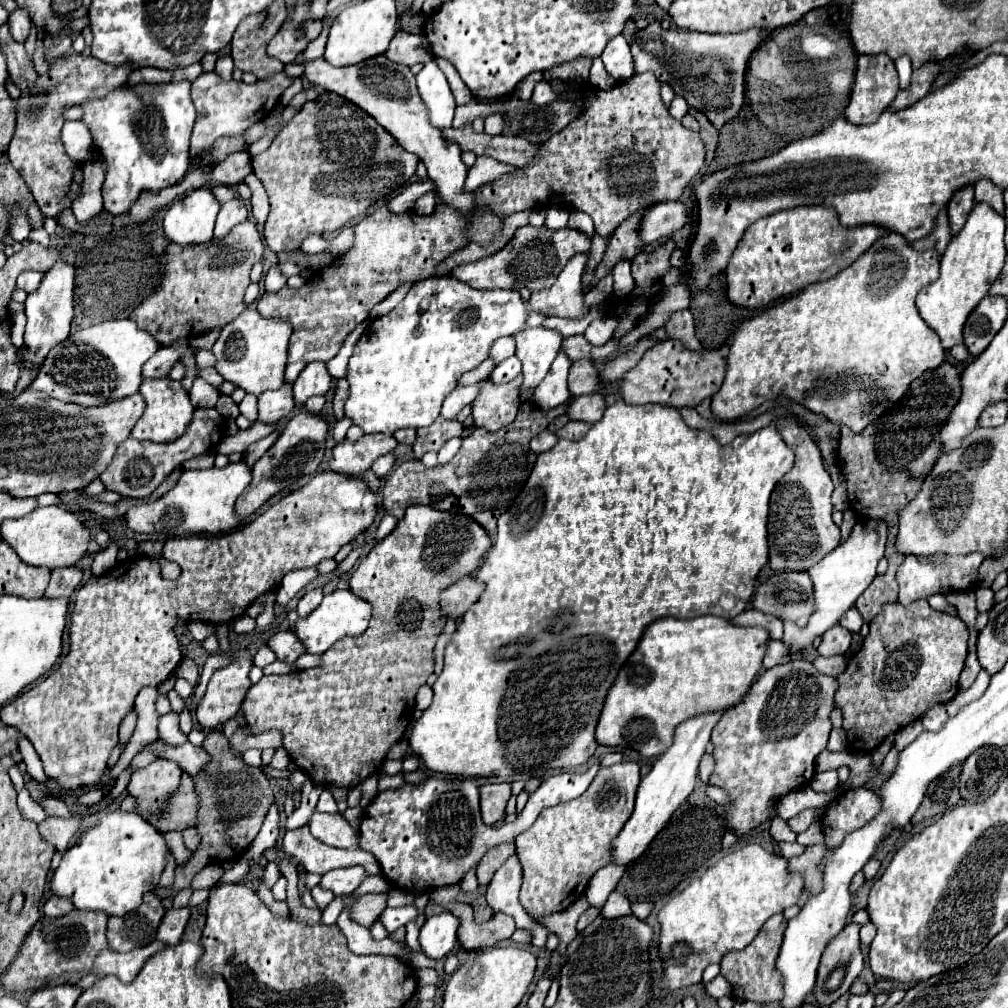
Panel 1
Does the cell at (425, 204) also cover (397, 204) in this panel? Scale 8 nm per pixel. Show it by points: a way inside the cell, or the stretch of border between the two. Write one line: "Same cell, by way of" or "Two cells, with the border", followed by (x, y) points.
Two cells, with the border (413, 210), (416, 200), (422, 194), (426, 194), (430, 190), (435, 191)

